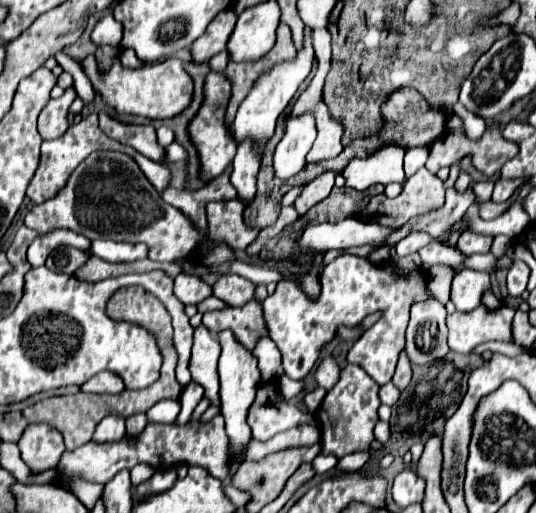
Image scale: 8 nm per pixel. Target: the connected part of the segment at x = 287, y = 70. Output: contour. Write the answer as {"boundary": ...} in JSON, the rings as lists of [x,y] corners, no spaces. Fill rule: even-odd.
{"boundary":[[[305,27],[305,39],[303,39],[303,47],[297,49],[297,55],[295,59],[289,59],[289,61],[283,61],[283,63],[277,63],[277,67],[271,67],[267,71],[263,71],[259,75],[259,79],[253,83],[253,89],[249,91],[249,95],[243,99],[243,103],[239,105],[237,109],[237,115],[235,115],[235,121],[231,125],[233,129],[233,137],[237,139],[237,143],[241,143],[243,139],[251,137],[255,139],[257,143],[257,153],[263,155],[263,147],[265,143],[273,137],[273,131],[275,131],[275,123],[277,123],[277,117],[283,113],[283,109],[287,107],[287,103],[291,101],[291,97],[297,93],[299,85],[305,81],[305,77],[309,75],[311,71],[311,65],[313,65],[313,43],[311,43],[311,29]]]}

